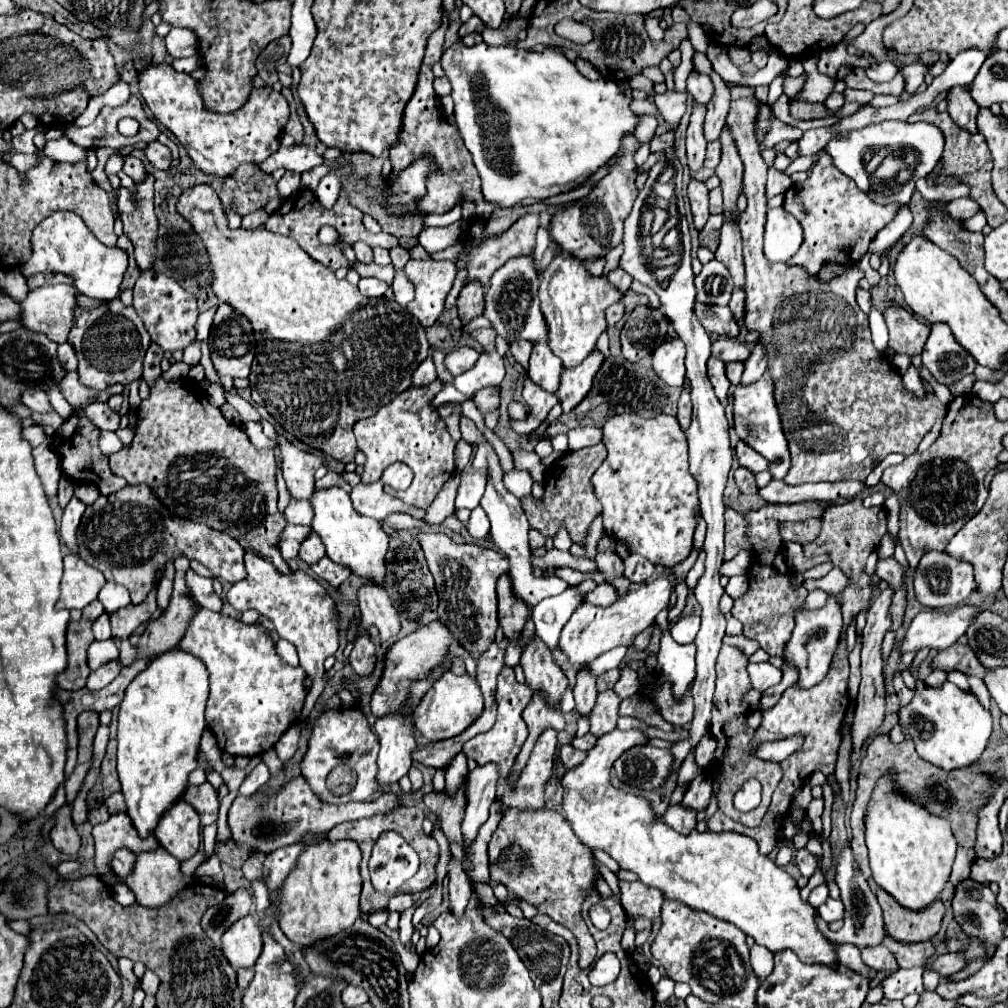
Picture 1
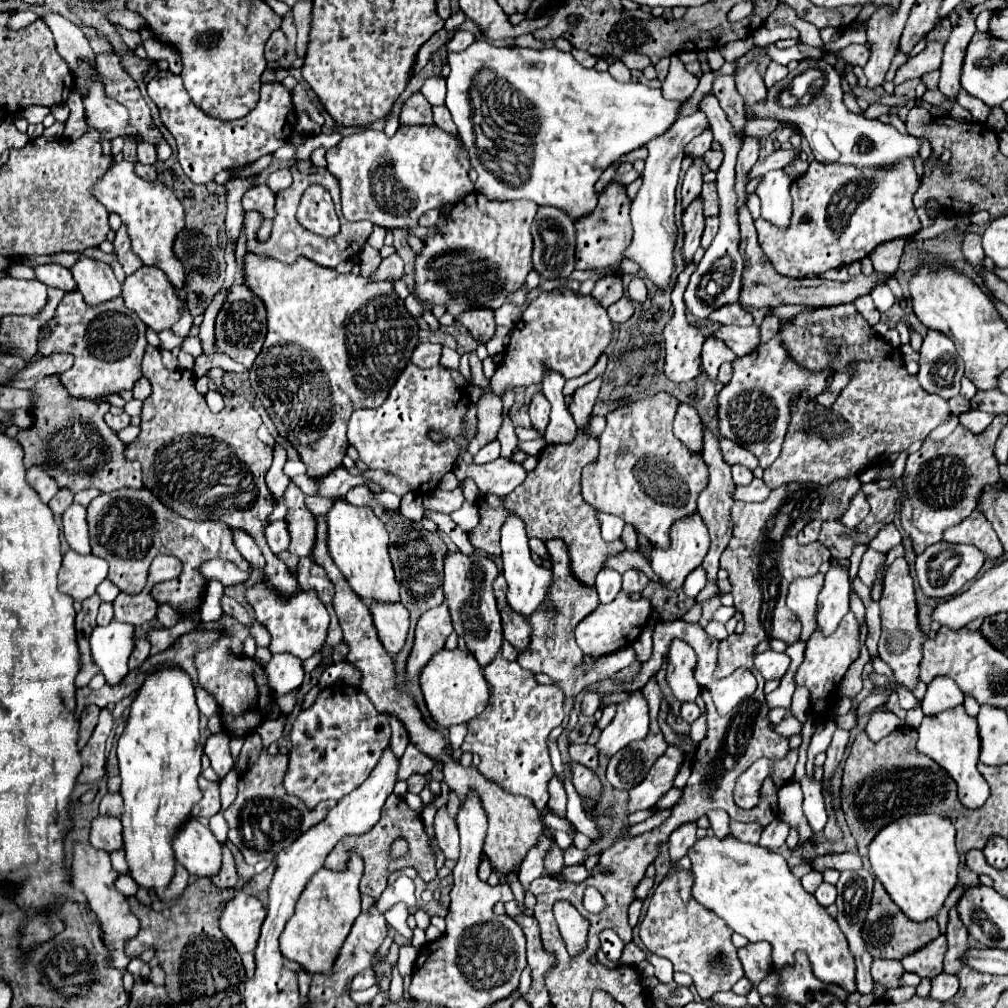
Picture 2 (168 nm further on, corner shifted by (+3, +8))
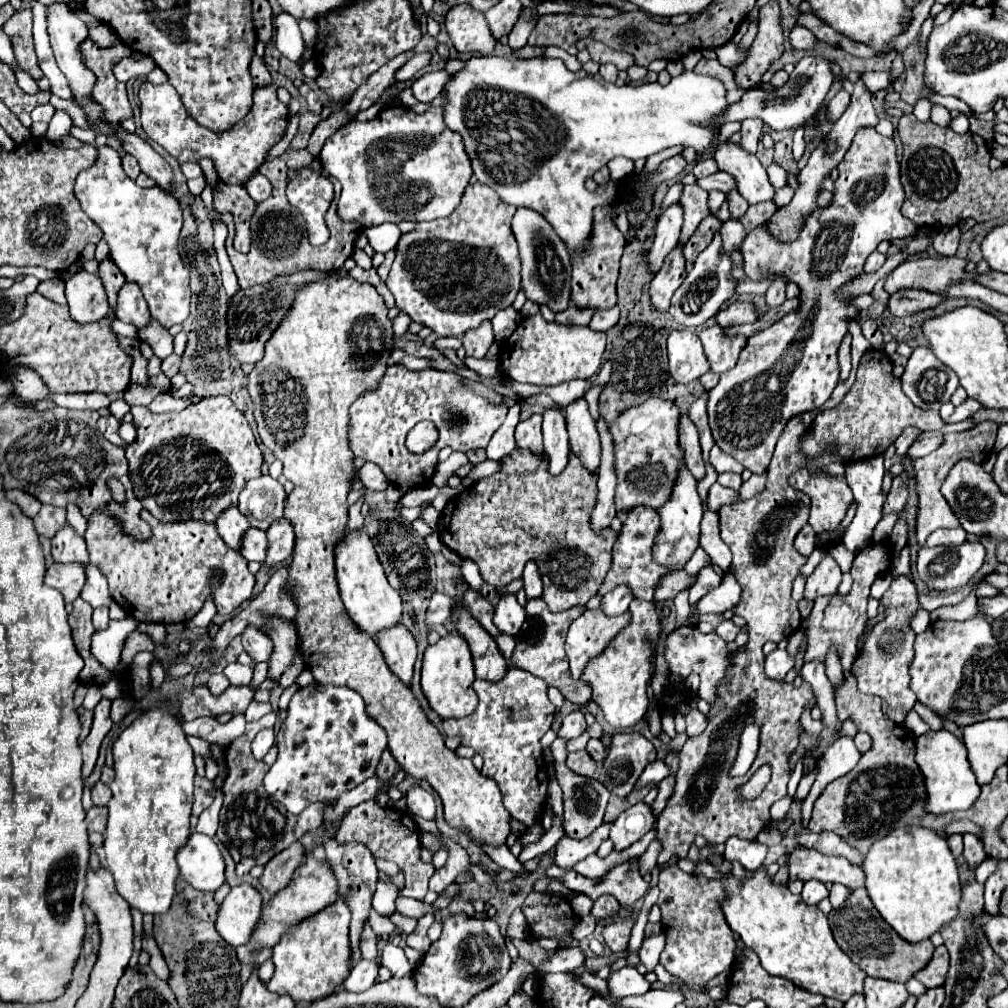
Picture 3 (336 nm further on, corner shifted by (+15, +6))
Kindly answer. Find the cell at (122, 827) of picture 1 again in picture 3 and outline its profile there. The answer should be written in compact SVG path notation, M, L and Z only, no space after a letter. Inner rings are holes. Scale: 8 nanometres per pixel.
M95 782L93 790L91 790L91 796L93 796L93 802L95 802L95 804L105 806L105 804L111 800L111 790L109 790L109 786L105 786L103 782Z

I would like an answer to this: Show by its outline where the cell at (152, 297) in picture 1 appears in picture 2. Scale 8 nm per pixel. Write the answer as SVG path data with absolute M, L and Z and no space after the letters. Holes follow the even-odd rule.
M141 266L137 272L125 278L123 298L125 304L131 306L137 312L137 316L147 324L147 328L155 332L171 328L177 322L177 316L181 316L181 308L185 308L185 302L177 296L177 288L169 284L169 278L161 274L159 268L149 268L149 266Z

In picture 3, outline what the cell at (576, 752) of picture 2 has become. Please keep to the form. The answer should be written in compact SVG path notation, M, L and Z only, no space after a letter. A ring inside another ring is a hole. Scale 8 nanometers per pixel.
M579 750L579 752L571 752L569 758L567 758L567 766L579 774L579 776L593 776L595 770L597 770L597 764L595 760L589 756L587 750Z

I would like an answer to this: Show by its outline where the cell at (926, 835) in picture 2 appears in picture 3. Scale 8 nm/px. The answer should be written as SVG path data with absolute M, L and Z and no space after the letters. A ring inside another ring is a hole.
M907 826L889 832L887 838L875 842L867 852L863 872L867 876L865 888L875 908L883 920L911 944L931 938L959 912L961 884L957 862L947 840L931 828Z

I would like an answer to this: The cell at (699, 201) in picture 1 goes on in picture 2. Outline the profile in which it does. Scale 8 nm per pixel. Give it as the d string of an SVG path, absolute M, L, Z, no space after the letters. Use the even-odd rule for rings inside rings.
M697 196L697 200L693 200L693 204L689 204L689 210L685 210L683 214L683 228L685 228L685 246L683 246L683 256L685 262L693 260L695 250L699 248L701 242L701 234L703 234L703 200L701 196Z

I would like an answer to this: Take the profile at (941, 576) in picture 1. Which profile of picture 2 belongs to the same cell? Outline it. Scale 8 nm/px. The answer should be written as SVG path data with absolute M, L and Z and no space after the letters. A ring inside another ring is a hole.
M937 542L929 546L923 554L917 556L915 560L915 574L919 580L919 586L925 596L931 598L947 598L963 590L965 584L969 584L981 570L985 562L985 556L969 544L947 544L947 542Z

